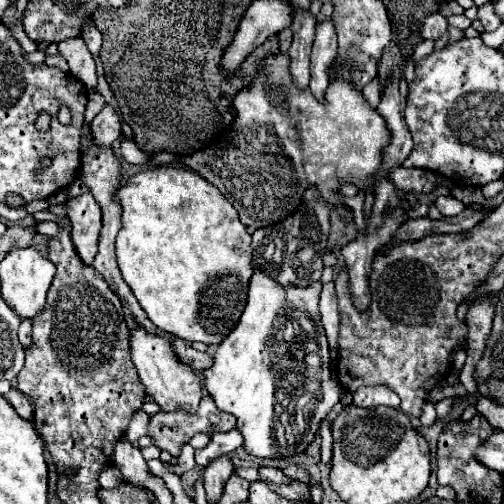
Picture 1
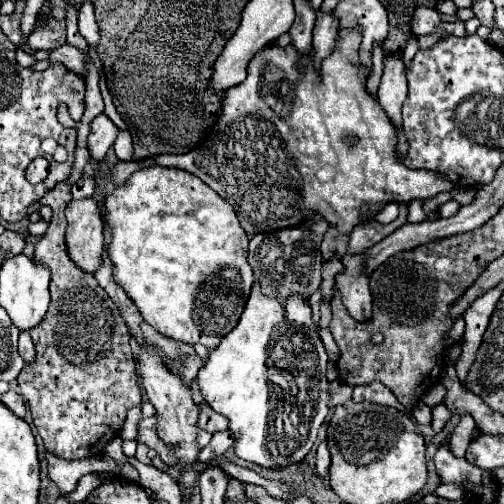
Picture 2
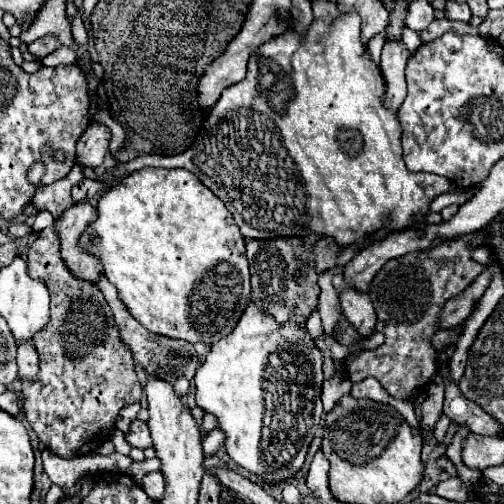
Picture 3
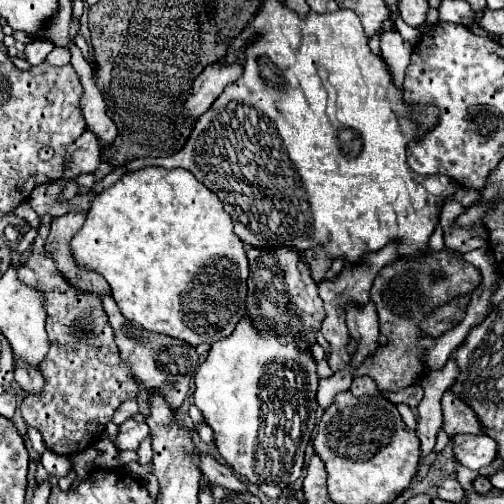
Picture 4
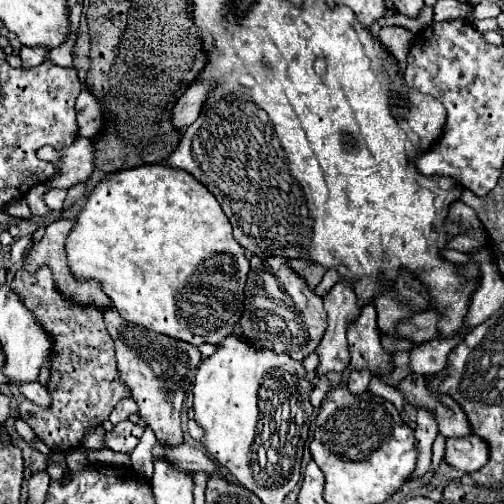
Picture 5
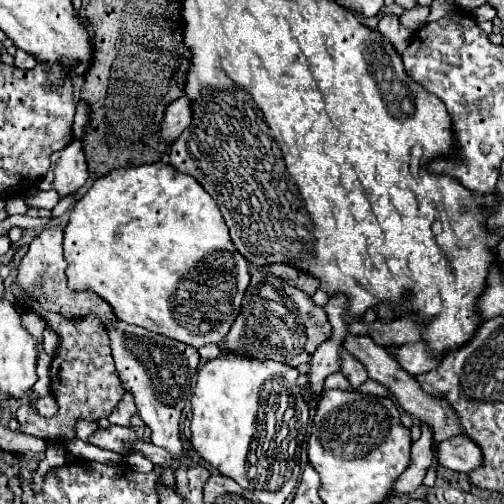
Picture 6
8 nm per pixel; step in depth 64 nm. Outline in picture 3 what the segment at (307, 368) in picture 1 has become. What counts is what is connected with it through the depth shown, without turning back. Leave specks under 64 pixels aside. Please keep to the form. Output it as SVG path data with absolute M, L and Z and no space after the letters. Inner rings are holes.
M250 302L232 334L210 346L210 352L198 368L194 380L196 404L204 412L216 416L218 428L226 434L226 454L238 466L254 474L262 484L272 486L294 478L300 472L314 432L324 418L320 400L324 382L322 352L314 346L314 340L310 338L308 330L296 326L294 320L288 320L284 326L280 326L270 314L260 312Z

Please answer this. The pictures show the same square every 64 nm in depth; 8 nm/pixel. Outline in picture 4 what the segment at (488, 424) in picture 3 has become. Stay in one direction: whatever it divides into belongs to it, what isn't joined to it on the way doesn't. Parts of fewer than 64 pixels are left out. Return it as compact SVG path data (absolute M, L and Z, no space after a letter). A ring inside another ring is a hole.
M444 392L442 396L442 418L444 418L444 432L448 436L456 434L484 434L476 416L472 416L472 408L464 406L452 392Z

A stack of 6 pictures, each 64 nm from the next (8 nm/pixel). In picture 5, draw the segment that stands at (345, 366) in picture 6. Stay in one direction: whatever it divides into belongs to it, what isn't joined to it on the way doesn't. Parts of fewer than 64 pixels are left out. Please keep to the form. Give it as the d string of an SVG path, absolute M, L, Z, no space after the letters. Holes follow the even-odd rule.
M352 370L350 372L350 378L348 378L348 388L350 392L354 394L360 394L368 388L368 382L370 382L372 374L368 370Z

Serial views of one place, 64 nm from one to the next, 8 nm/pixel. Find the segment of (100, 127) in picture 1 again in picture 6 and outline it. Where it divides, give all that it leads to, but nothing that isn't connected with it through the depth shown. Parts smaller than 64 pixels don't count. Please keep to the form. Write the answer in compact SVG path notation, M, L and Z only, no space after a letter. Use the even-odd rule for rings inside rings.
M72 140L58 152L56 162L36 182L38 190L56 190L60 198L78 192L88 180L88 164L84 164L84 152L80 152L80 140Z

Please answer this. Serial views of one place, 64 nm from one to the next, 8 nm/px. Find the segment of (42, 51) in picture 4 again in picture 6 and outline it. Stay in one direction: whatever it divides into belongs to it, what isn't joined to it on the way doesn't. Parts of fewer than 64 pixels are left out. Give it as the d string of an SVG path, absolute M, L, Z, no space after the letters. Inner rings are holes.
M18 50L18 52L14 54L14 66L28 70L28 68L34 68L34 66L36 66L36 60L34 60L34 56L28 56L28 52Z

